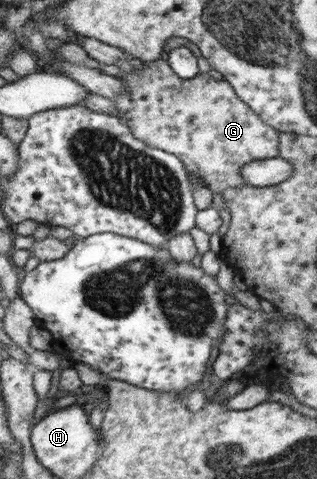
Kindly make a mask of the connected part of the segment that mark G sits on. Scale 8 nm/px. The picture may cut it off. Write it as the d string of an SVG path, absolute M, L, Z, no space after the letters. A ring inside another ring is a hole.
M162 58L161 60L152 60L149 63L143 62L143 64L146 67L142 70L133 68L131 73L122 72L122 78L119 80L122 82L125 89L123 94L120 94L120 96L114 98L113 100L116 104L116 116L128 125L134 137L144 141L146 145L161 149L163 152L173 153L176 157L178 157L183 162L184 168L188 172L189 182L193 182L193 180L195 180L197 184L201 184L203 188L207 188L211 194L223 195L225 192L230 192L230 190L234 190L235 188L245 187L242 169L249 163L278 156L280 133L272 126L265 125L264 121L262 121L260 117L258 117L256 113L253 112L252 109L236 95L232 85L228 81L225 81L223 78L217 81L210 77L207 73L200 72L198 72L194 77L188 79L179 77L172 71L172 67L168 64L168 61L165 58Z

